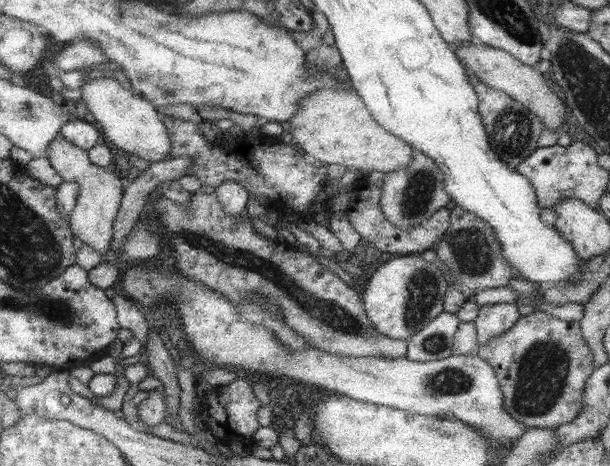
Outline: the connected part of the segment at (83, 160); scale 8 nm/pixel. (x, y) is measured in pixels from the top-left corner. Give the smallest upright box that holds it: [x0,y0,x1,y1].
[50,135,122,258]

